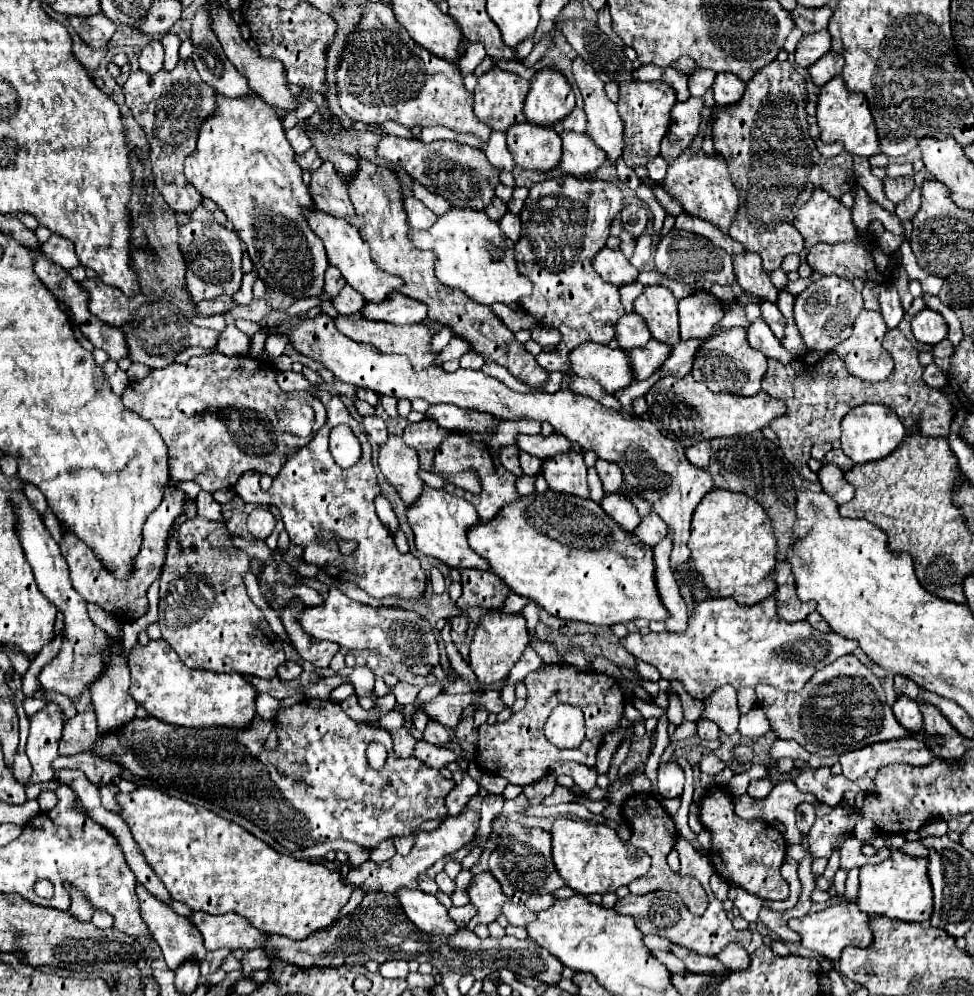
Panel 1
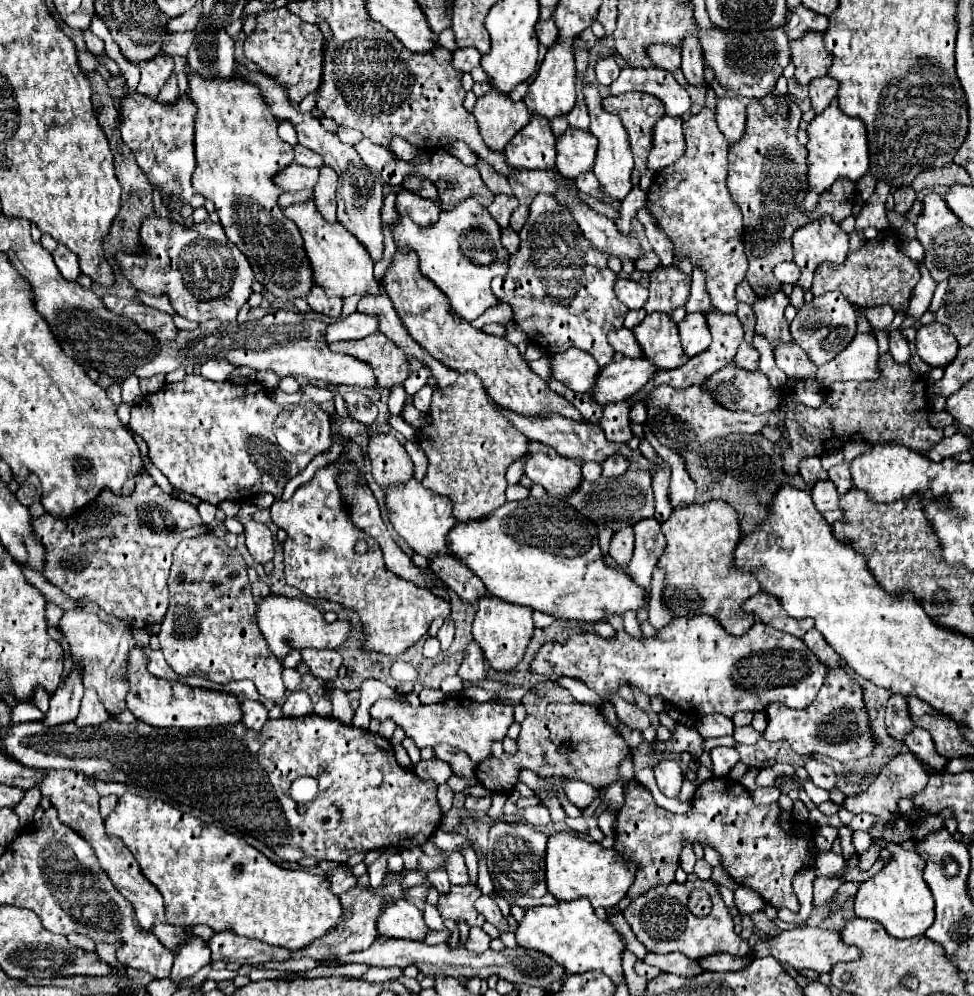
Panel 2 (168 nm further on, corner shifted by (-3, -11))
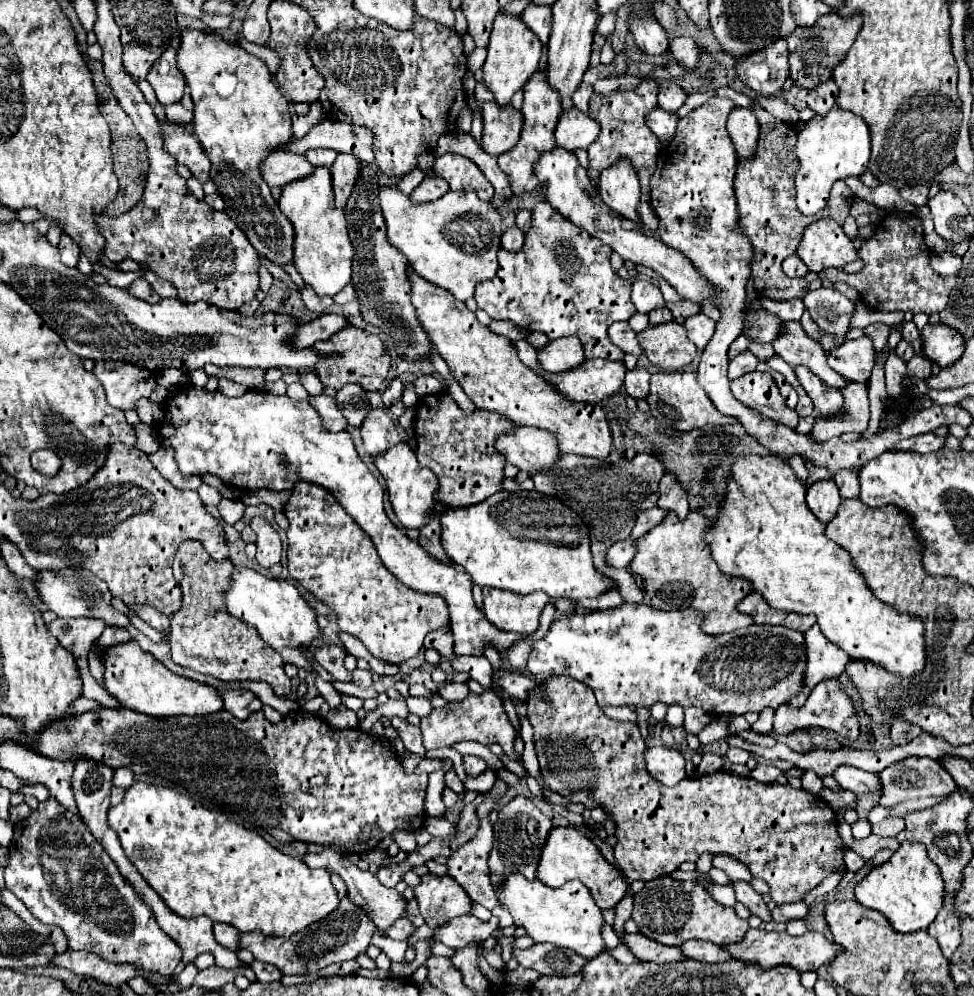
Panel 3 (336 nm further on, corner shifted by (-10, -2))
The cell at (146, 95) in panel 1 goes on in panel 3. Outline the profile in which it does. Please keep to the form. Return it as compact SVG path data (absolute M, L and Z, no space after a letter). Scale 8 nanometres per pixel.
M167 121L167 123L161 123L161 129L165 135L163 149L167 153L171 153L177 159L177 163L189 167L193 177L197 177L201 183L205 183L209 179L211 163L205 157L205 153L201 149L197 137L193 135L191 127Z

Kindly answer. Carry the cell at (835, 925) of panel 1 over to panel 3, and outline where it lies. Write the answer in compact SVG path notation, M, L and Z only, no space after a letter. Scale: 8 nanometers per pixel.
M749 929L741 943L735 945L723 945L731 953L733 959L743 963L755 963L761 969L771 969L777 965L789 965L799 971L817 971L821 965L827 965L835 959L837 953L841 953L841 947L837 947L833 941L827 941L821 933L807 931L803 937L791 937L787 933L769 933L763 929Z

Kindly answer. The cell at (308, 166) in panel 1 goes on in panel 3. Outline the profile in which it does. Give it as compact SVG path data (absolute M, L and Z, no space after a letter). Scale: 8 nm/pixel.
M287 151L269 153L265 161L261 161L261 177L265 177L265 183L271 187L287 185L289 181L303 179L313 173L313 165L309 165L307 157Z

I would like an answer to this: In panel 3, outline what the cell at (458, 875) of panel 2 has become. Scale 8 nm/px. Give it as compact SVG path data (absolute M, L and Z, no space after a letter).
M485 799L479 805L479 835L475 835L471 841L460 847L447 861L449 877L453 877L457 883L461 883L465 893L475 903L481 903L487 909L493 909L495 905L499 905L497 895L493 893L493 885L489 881L489 867L487 867L487 851L493 847L493 825L489 819L491 811L493 811L493 803L489 803L489 799Z

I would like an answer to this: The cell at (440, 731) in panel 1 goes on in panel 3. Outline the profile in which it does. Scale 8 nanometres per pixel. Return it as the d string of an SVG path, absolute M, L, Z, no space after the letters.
M473 755L463 757L463 765L465 765L465 771L467 771L469 777L481 775L481 773L487 769L487 763L485 763L481 757L473 757Z

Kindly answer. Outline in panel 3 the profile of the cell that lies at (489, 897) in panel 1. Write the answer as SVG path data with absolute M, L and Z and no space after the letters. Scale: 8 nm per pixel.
M423 875L421 883L413 887L415 899L419 903L421 913L429 913L429 919L423 927L419 927L421 939L429 939L433 929L447 923L453 917L467 915L471 911L471 899L461 889L453 877L439 877L439 875Z

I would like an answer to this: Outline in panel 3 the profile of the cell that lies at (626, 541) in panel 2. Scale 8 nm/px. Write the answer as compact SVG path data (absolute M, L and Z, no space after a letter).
M625 539L625 541L615 543L615 545L609 547L609 551L607 551L607 565L615 567L615 569L627 569L631 559L633 559L633 555L635 555L633 541Z

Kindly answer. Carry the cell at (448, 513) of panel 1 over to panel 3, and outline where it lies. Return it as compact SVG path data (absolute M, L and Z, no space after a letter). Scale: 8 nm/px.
M407 443L395 445L393 449L387 449L385 453L373 457L373 461L375 461L379 473L385 479L393 511L395 511L395 515L401 521L403 527L421 529L421 525L425 525L431 515L437 515L435 491L439 487L439 481L437 481L437 477L429 469L419 465L415 453L411 451L411 447Z

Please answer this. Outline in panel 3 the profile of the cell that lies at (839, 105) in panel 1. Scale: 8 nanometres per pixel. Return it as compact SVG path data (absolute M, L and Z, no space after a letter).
M833 107L825 117L813 117L805 123L805 127L797 133L795 157L799 161L799 169L795 175L797 187L797 209L803 215L815 215L825 209L831 185L839 179L859 177L867 171L869 163L871 137L865 121L853 113Z

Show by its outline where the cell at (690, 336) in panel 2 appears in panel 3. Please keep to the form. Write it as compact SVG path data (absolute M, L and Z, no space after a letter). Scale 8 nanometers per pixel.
M697 313L685 319L685 329L687 329L687 337L697 345L699 351L703 351L715 333L715 321L709 319L705 313Z

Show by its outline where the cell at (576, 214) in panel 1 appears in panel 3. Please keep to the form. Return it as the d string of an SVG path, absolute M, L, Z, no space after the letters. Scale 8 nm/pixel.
M539 201L533 209L533 223L529 233L525 235L523 249L515 255L507 253L505 249L497 251L497 259L499 259L497 275L477 285L475 301L479 309L483 309L495 321L499 319L513 321L523 329L541 331L549 339L575 335L579 337L589 359L603 357L603 359L623 361L625 353L609 341L607 329L615 321L629 321L629 317L635 315L635 305L631 301L631 283L627 279L617 277L617 273L609 263L609 257L611 257L609 245L577 229L577 225L561 217L547 201Z

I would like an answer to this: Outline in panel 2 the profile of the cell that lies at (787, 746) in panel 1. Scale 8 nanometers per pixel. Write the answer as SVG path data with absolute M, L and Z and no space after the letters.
M810 758L810 760L806 760L804 768L806 768L810 780L812 780L816 786L820 786L820 788L824 788L824 790L836 788L836 774L834 774L832 766L828 766L828 764L824 764L824 762L816 760L816 758Z

